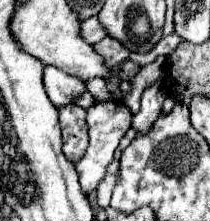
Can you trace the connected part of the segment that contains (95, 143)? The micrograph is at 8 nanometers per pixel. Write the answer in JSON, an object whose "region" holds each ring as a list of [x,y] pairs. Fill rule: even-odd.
{"region":[[[96,101],[86,111],[86,125],[88,125],[90,145],[88,145],[84,157],[76,163],[76,171],[80,175],[80,185],[82,185],[82,193],[84,195],[88,195],[90,191],[94,191],[98,187],[98,183],[104,179],[106,167],[114,159],[114,151],[116,151],[120,139],[130,129],[130,121],[132,121],[132,113],[130,113],[130,109],[122,101],[102,101],[102,103]]]}

